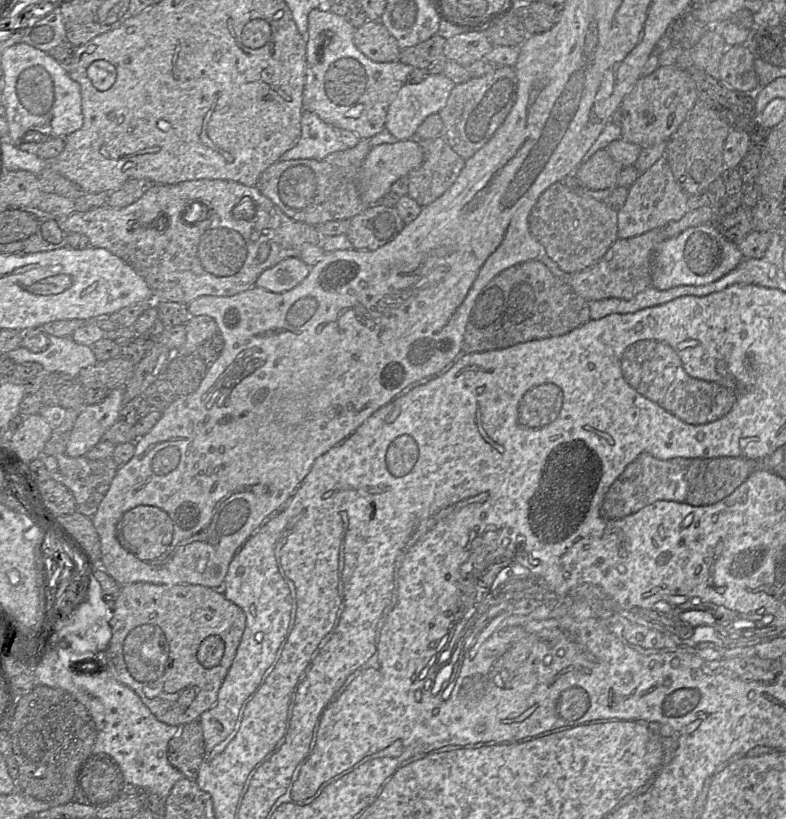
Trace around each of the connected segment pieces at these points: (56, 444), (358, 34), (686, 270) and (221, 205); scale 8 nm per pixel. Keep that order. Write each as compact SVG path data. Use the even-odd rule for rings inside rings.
M67 409L64 421L59 427L53 429L49 441L38 458L44 462L51 478L62 483L72 492L76 500L76 511L85 516L93 517L120 466L113 458L90 460L86 456L70 457L67 454L66 447L78 415L79 410Z
M367 20L355 29L354 44L374 62L396 62L400 48L396 39L380 21Z
M717 220L699 222L657 247L653 255L651 287L665 290L677 285L706 285L732 271L744 258L740 242L727 237Z
M192 180L178 183L175 185L155 184L151 189L147 190L137 201L122 207L112 208L108 205L99 207L88 212L74 211L71 215L65 218L65 227L68 233L80 233L88 237L91 247L105 248L114 255L125 261L134 271L140 275L148 287L150 288L153 301L170 301L189 305L195 299L201 296L233 296L241 292L247 291L252 287L256 287L258 277L267 269L275 266L282 260L289 257L299 257L303 246L305 245L321 245L323 237L315 226L308 225L303 222L295 221L289 218L277 205L269 198L264 196L256 186L245 186L241 183L230 180ZM192 204L197 204L203 207L203 219L197 224L187 224L183 220L183 215ZM267 244L270 246L269 256L265 261L259 261L258 252L261 245Z

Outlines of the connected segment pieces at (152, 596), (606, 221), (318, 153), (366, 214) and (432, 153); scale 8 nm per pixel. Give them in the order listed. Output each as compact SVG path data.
M136 582L128 585L121 585L119 597L117 598L113 610L111 610L110 626L112 629L112 637L104 652L102 661L98 663L98 670L108 672L118 682L135 691L158 720L169 725L181 727L192 721L199 720L204 712L215 706L219 690L233 663L237 648L241 642L246 627L246 615L239 606L225 597L222 590L193 584L153 584L148 582Z
M562 182L552 184L540 195L528 221L533 237L566 274L596 264L618 239L617 211L603 201L576 194Z
M303 111L300 139L296 146L286 151L279 160L322 160L331 153L348 148L341 141L338 129L324 122L315 113Z
M375 204L350 219L345 235L354 249L374 251L393 240L404 226L395 207Z
M441 137L419 140L424 151L422 164L408 174L408 196L421 207L443 195L456 181L465 165Z

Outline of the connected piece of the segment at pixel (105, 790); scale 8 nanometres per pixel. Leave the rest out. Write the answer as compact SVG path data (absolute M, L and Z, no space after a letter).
M93 753L79 771L79 787L89 802L111 799L119 789L119 776L108 753Z

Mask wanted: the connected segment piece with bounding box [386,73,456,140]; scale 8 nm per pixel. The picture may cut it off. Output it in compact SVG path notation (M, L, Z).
M443 73L427 75L417 84L405 83L391 102L386 116L386 130L398 140L415 138L419 125L431 114L438 113L445 107L455 83Z

